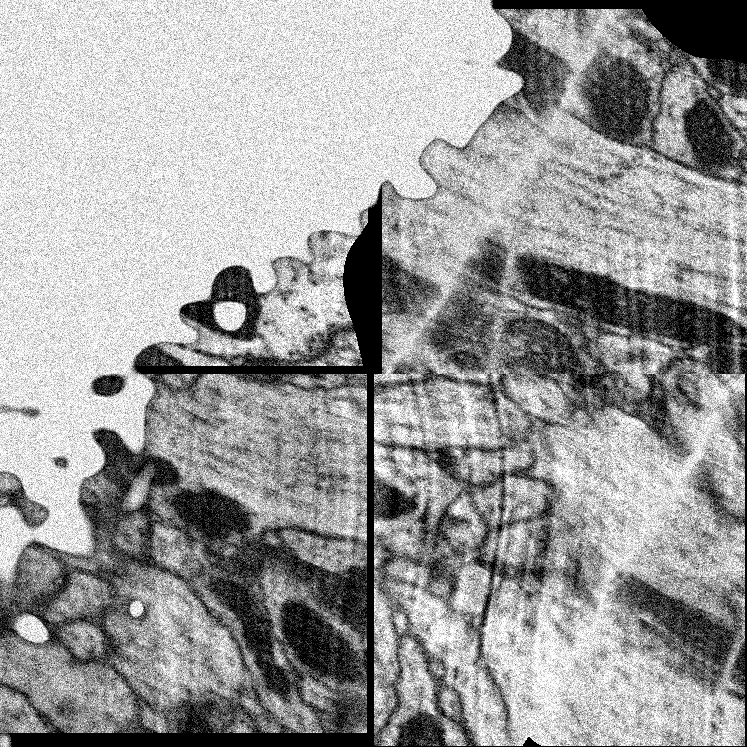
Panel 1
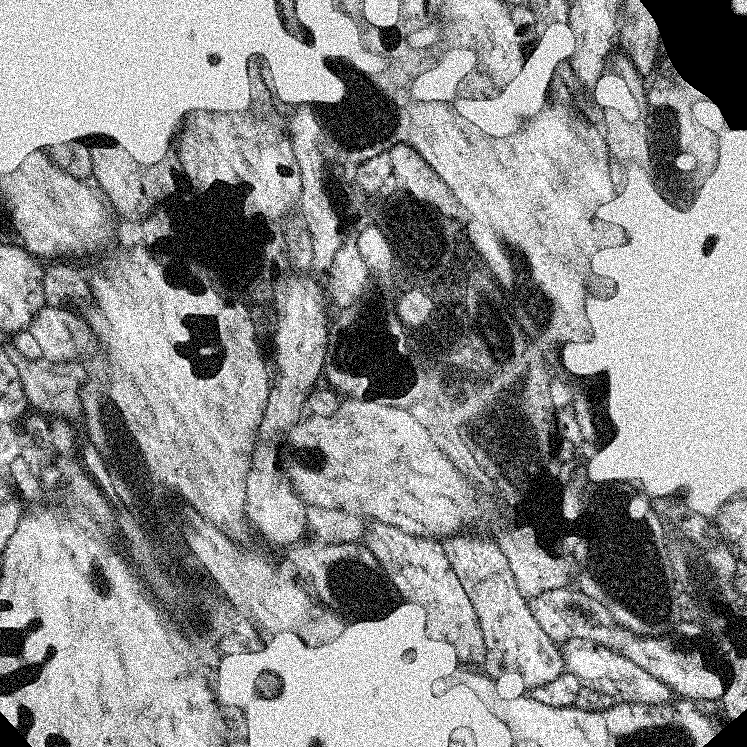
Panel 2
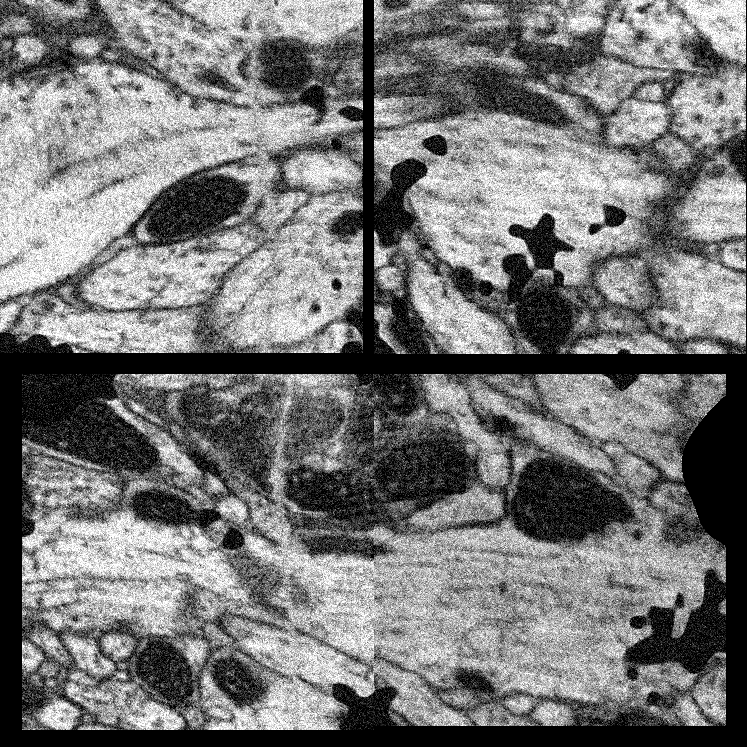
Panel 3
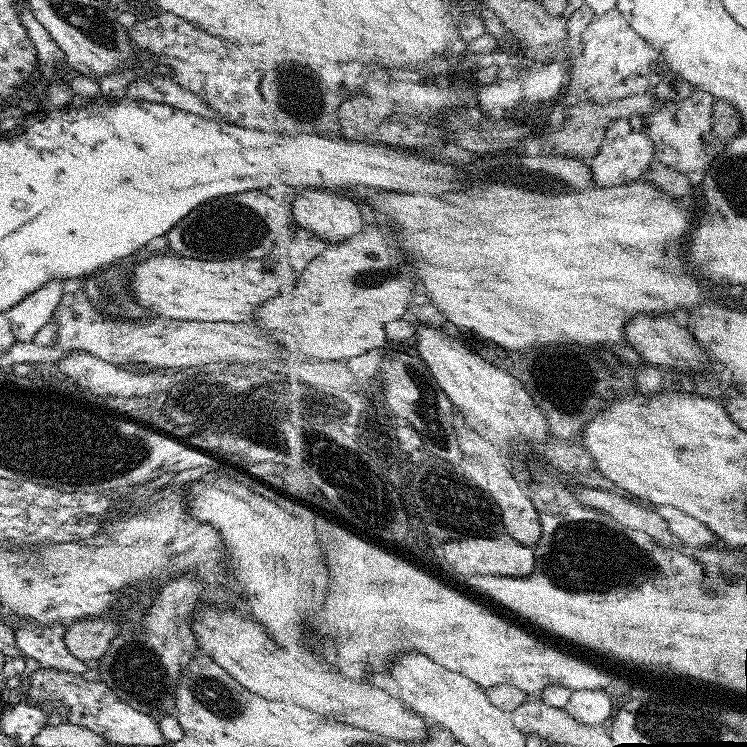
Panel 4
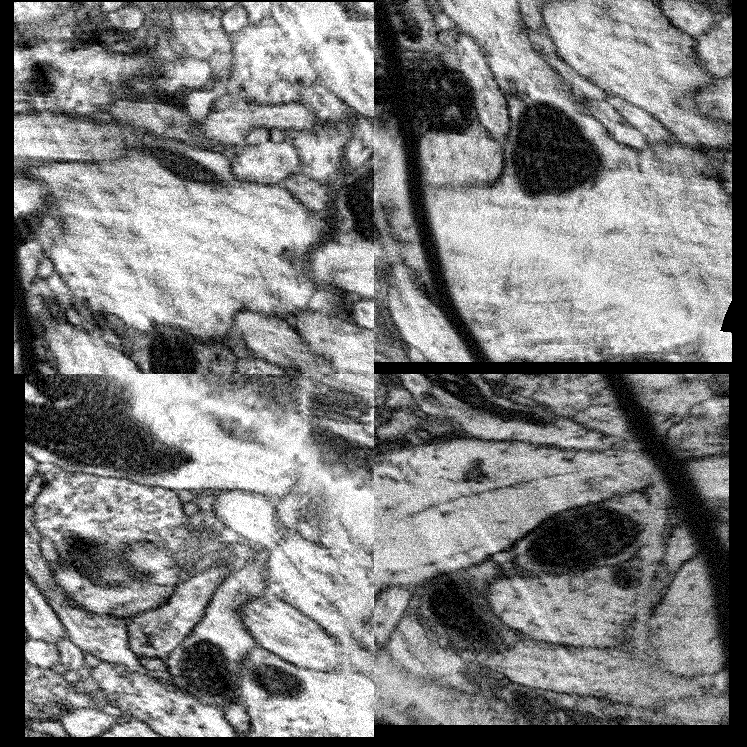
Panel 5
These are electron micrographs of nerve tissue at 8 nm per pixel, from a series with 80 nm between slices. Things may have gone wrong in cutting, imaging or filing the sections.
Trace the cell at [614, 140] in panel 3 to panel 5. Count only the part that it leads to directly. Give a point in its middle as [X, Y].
[272, 163]

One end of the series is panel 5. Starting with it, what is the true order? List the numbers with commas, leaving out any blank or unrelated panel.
5, 4, 3, 2, 1

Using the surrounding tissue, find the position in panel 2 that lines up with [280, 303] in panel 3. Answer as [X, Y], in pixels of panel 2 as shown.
[400, 456]

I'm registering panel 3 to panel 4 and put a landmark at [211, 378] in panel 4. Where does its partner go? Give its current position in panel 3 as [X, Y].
[213, 378]

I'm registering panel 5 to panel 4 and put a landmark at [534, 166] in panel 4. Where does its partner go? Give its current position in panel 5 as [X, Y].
[167, 144]

